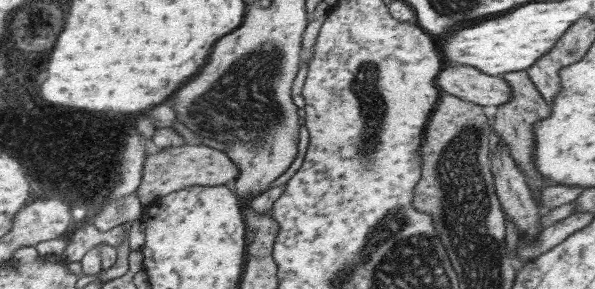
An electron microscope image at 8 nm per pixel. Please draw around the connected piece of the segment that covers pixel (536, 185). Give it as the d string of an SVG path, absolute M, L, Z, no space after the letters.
M526 70L501 74L500 77L504 78L511 86L512 95L507 103L496 106L495 122L491 127L493 131L492 144L507 145L509 156L524 176L532 196L537 196L540 190L551 185L551 183L546 182L546 179L534 167L533 147L535 147L535 141L533 141L533 123L549 117L551 111L549 111L549 105L545 103L545 100L532 84Z

